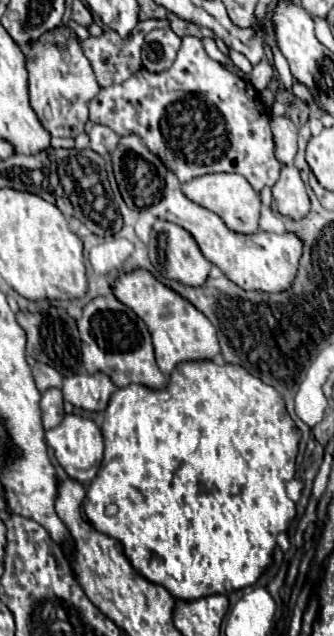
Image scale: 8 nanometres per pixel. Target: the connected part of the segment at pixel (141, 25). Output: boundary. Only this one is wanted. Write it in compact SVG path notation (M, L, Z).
M146 19L146 21L139 21L126 38L120 37L116 31L106 31L100 37L90 37L90 39L82 41L82 49L84 49L86 57L92 63L92 69L94 69L96 79L98 79L98 85L100 87L110 87L110 85L126 81L130 75L134 75L142 67L141 52L146 34L152 29L164 29L164 27L170 27L168 19Z

